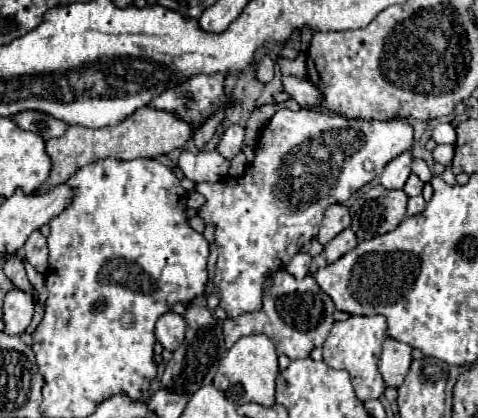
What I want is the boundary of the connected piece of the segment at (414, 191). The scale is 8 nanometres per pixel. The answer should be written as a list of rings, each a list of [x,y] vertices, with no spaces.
[[[412,173],[412,175],[408,177],[406,185],[404,185],[404,191],[406,191],[408,197],[412,197],[412,195],[422,195],[422,187],[424,187],[424,183]]]

